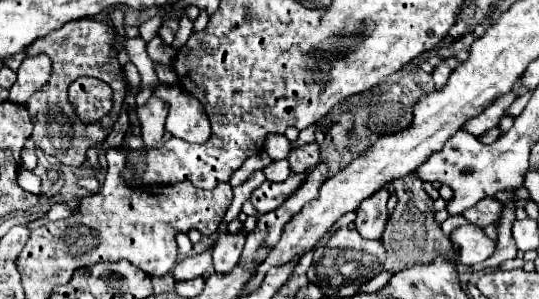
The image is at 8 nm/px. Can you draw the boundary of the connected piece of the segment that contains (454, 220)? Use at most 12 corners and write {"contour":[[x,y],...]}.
{"contour":[[462,215],[450,216],[443,222],[443,233],[450,236],[453,230],[469,222]]}

